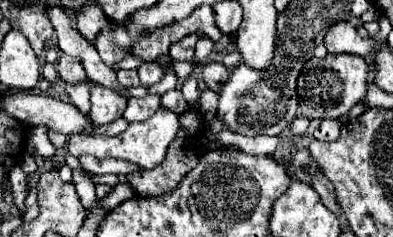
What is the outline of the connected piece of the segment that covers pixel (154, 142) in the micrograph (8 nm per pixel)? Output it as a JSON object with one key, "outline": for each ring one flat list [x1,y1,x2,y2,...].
{"outline":[[159,108,149,120,129,124,127,130,115,138,91,136,91,134,71,134,69,142,67,142,67,150,73,156,91,154,95,158,119,158,119,160,127,160,127,162,139,166,141,170,151,170,153,166,159,166,165,160,167,148,173,142,177,130,179,130,179,116,171,110]]}

